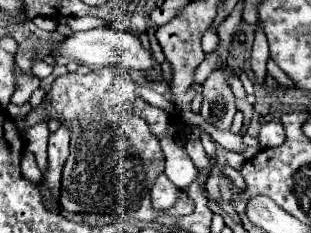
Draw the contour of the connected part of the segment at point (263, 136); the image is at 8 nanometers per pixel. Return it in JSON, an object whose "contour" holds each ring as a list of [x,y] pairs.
{"contour":[[[268,121],[262,125],[260,133],[258,133],[258,141],[260,141],[260,147],[262,149],[270,149],[270,147],[278,147],[286,141],[286,135],[284,135],[284,127],[280,121]]]}

